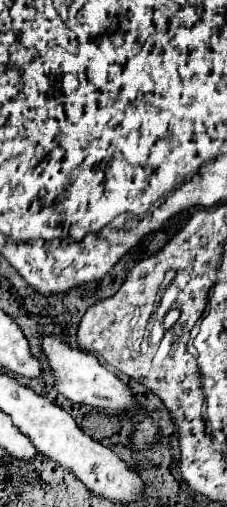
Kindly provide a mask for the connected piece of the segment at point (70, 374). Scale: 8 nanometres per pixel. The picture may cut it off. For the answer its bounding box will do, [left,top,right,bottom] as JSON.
[40,334,136,410]

